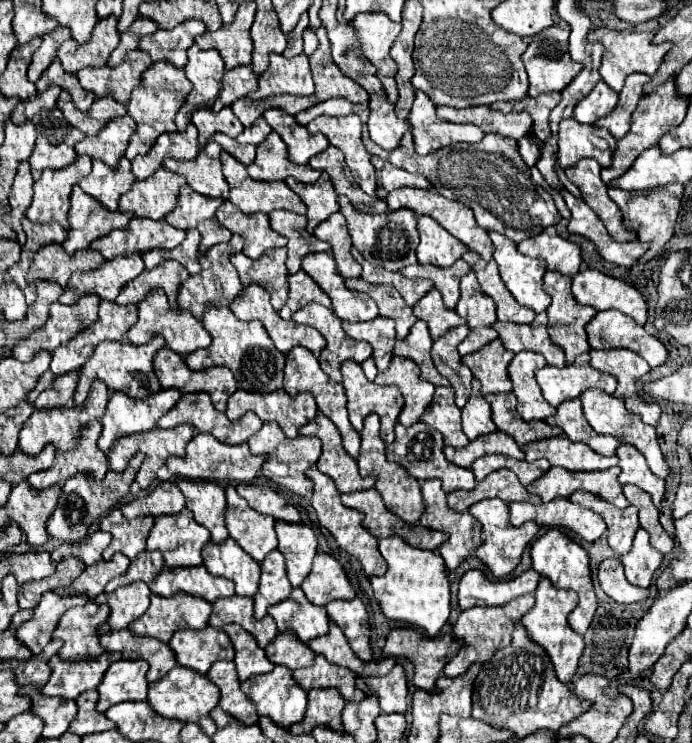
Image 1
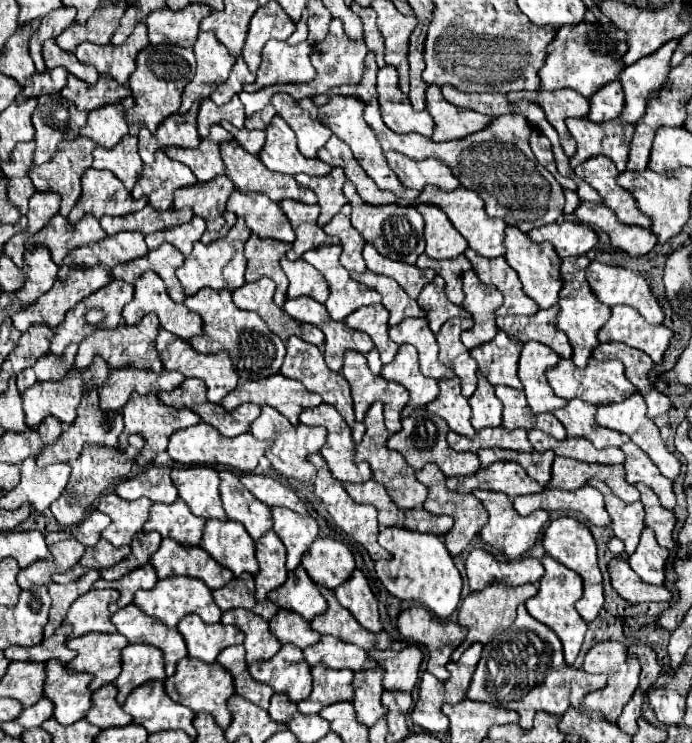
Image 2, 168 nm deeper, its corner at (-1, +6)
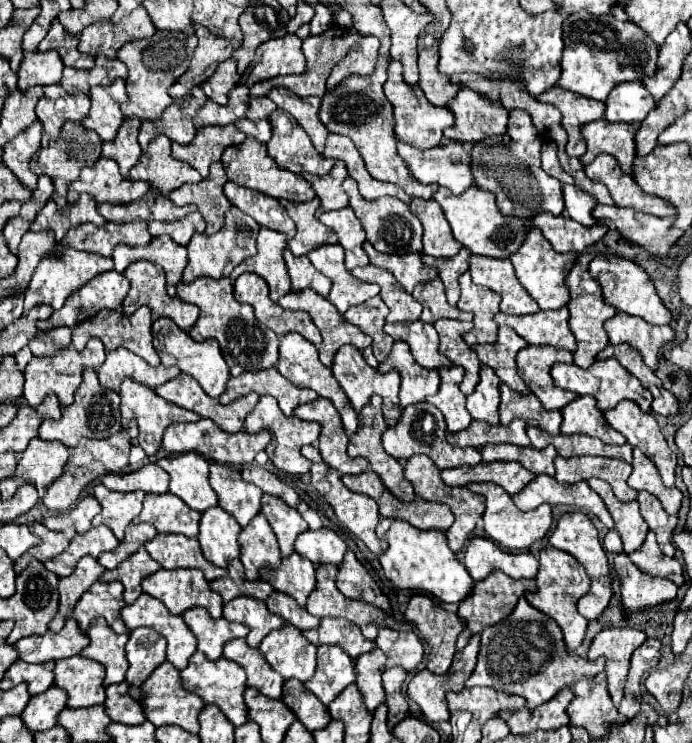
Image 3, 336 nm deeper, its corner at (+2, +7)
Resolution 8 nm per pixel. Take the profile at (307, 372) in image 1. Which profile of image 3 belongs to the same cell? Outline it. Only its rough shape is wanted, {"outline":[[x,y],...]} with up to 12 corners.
{"outline":[[300,334],[280,338],[278,372],[332,400],[346,434],[358,414],[316,346]]}

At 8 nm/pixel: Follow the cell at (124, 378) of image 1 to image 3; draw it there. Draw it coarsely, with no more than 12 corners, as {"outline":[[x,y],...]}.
{"outline":[[100,310],[72,332],[82,350],[98,336],[106,350],[124,346],[148,364],[160,364],[152,346],[152,312],[132,316]]}

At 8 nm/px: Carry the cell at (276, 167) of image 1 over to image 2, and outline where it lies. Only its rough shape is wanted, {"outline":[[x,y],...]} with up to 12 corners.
{"outline":[[273,117],[257,157],[269,171],[325,175],[323,161],[301,157],[295,133]]}

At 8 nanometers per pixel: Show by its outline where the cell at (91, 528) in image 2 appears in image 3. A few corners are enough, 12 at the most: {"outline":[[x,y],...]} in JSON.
{"outline":[[94,496],[78,500],[72,510],[50,516],[50,530],[72,526],[78,534],[90,530],[100,512]]}

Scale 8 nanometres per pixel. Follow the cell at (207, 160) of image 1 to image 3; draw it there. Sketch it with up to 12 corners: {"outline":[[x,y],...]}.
{"outline":[[234,124],[204,126],[190,144],[174,142],[172,156],[206,178],[228,146],[246,134]]}

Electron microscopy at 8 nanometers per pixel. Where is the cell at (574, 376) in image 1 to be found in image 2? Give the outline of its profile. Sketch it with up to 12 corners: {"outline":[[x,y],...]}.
{"outline":[[561,359],[545,371],[561,399],[621,401],[635,387],[621,361]]}

